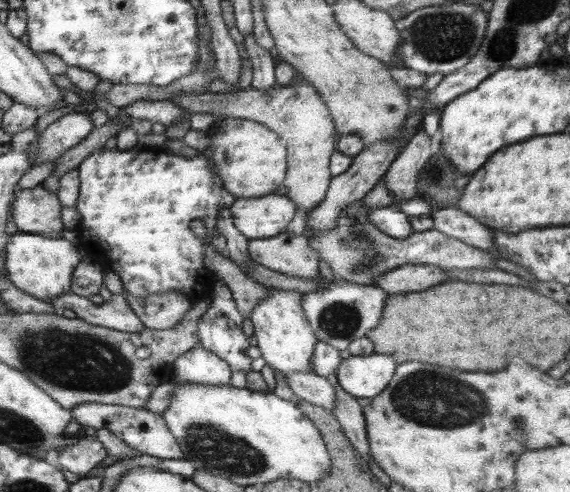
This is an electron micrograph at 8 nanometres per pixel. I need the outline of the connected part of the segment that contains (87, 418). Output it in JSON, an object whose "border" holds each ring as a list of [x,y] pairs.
{"border":[[[87,403],[80,407],[75,407],[71,411],[78,424],[91,426],[95,429],[105,429],[111,434],[124,440],[134,452],[155,456],[158,460],[165,458],[182,458],[183,449],[180,442],[168,428],[167,422],[159,413],[154,413],[143,408],[129,408],[116,404]]]}

